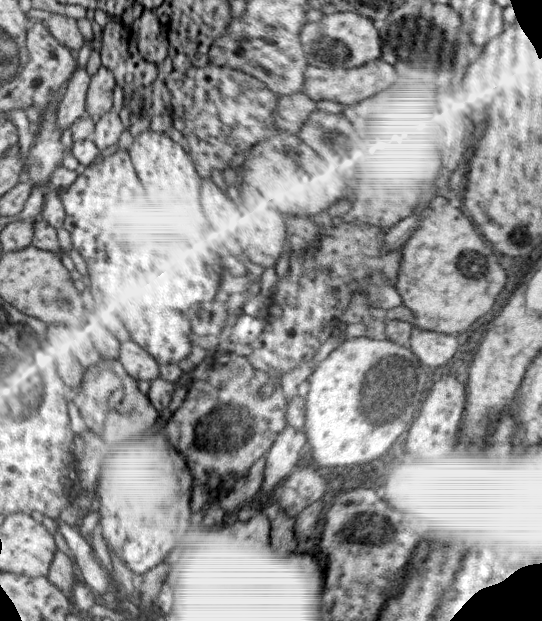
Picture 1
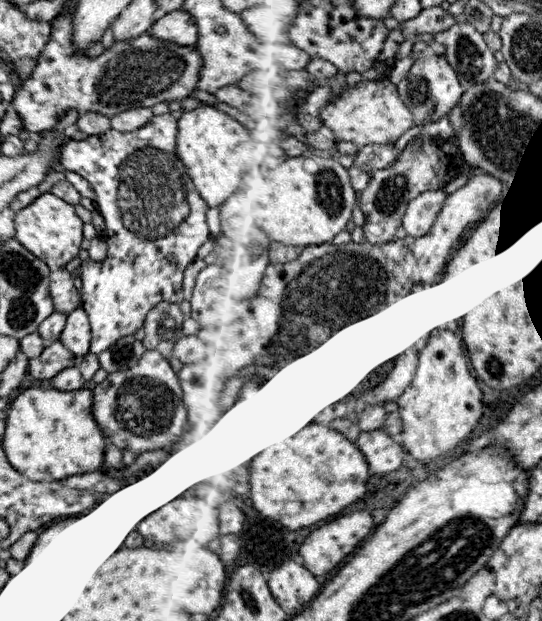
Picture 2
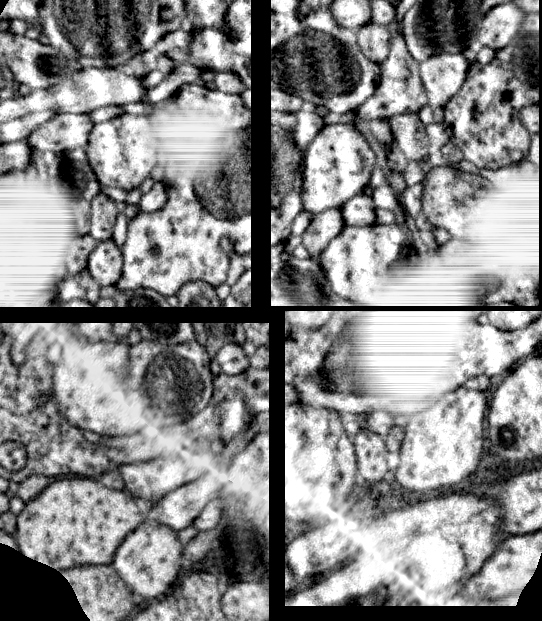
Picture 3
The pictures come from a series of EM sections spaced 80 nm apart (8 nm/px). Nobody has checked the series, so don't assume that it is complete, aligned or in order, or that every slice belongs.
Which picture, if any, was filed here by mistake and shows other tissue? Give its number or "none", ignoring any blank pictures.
none

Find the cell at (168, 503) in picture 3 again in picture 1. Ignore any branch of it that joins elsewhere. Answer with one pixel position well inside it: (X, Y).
(281, 537)

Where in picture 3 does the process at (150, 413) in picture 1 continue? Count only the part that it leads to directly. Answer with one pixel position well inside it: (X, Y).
(82, 286)

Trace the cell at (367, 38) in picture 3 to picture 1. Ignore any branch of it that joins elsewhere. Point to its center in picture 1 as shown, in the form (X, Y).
(100, 96)

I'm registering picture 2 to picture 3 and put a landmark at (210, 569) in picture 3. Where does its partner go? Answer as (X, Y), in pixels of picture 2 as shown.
(252, 564)

